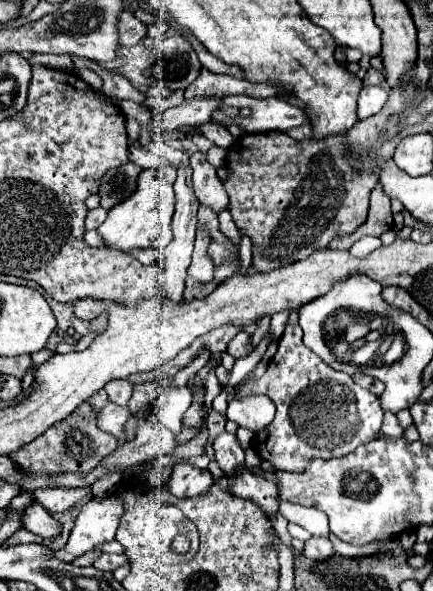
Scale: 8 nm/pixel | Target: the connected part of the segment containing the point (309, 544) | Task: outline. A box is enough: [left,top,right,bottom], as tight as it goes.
[303,535,335,561]

